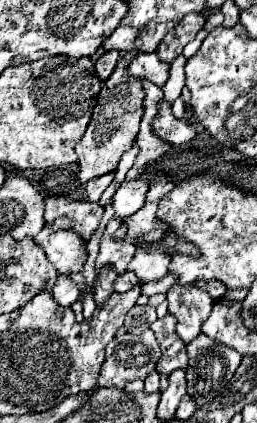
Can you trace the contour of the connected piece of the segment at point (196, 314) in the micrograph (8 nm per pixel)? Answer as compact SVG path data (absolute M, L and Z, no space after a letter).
M174 284L168 294L168 312L178 320L176 332L184 344L190 344L200 334L202 322L210 316L214 300L196 286Z

